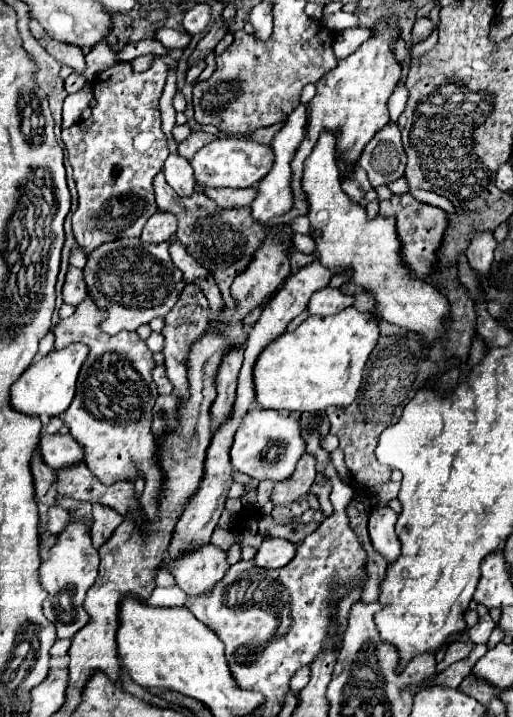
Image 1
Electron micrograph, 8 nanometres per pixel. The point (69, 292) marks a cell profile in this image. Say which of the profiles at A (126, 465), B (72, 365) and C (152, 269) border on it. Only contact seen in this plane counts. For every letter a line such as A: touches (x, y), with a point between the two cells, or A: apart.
A: touches (81, 301)
B: apart
C: touches (85, 281)

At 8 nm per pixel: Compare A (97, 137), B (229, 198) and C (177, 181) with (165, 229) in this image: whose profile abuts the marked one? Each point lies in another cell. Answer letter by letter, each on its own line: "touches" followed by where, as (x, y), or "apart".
A: touches (146, 222)
B: apart
C: apart

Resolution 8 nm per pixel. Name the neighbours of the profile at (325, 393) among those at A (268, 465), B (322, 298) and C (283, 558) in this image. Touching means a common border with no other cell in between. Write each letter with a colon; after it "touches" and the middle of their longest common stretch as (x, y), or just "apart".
A: touches (272, 408)
B: touches (331, 314)
C: apart

